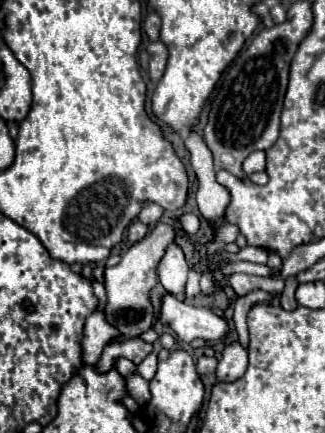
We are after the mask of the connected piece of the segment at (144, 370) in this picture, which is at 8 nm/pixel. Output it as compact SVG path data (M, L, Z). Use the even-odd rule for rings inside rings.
M153 344L153 352L137 366L137 373L139 373L147 381L150 381L156 373L158 358L157 355L161 350L161 344Z

